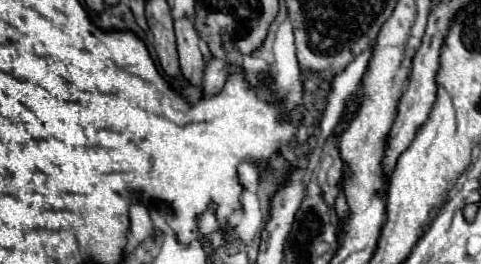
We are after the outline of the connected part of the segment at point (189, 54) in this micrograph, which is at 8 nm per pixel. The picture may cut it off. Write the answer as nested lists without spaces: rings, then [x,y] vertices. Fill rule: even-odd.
[[[189,16],[175,20],[175,36],[177,36],[177,50],[183,76],[193,84],[203,84],[203,56],[199,48],[199,34],[195,32],[195,24],[191,24]]]

